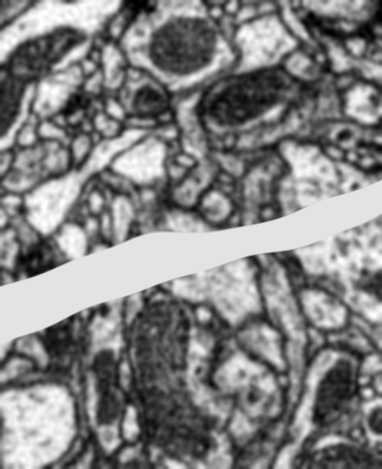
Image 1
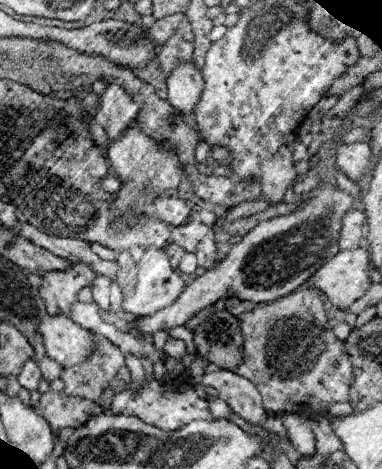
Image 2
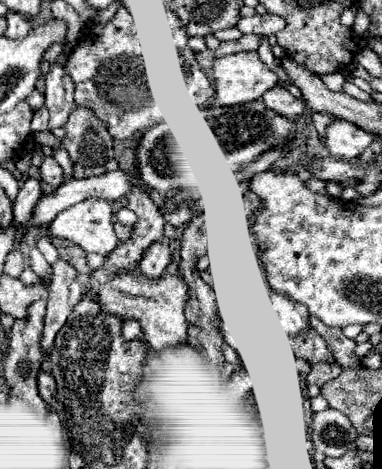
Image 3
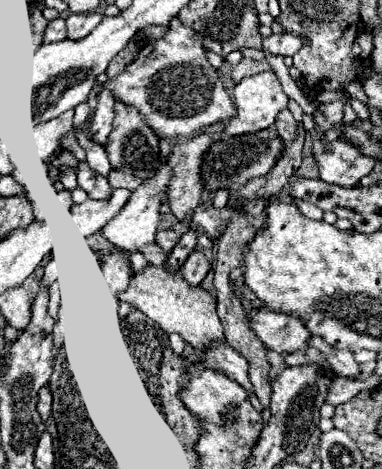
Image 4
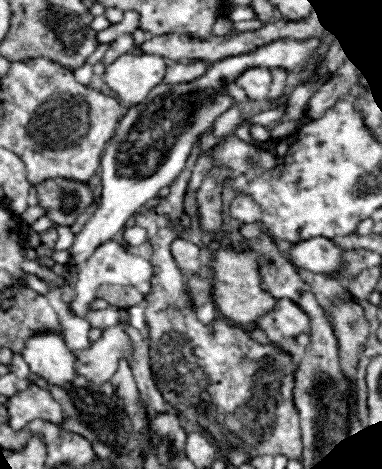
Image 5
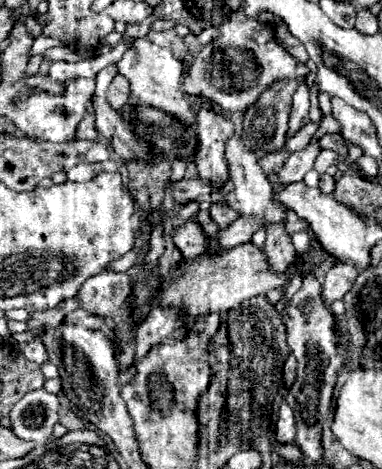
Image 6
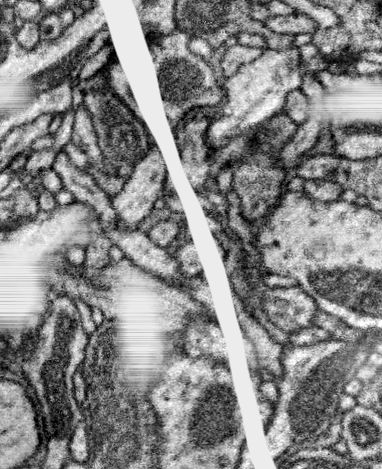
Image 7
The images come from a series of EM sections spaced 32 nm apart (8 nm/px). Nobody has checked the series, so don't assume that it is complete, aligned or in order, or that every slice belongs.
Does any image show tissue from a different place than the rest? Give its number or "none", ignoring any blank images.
none

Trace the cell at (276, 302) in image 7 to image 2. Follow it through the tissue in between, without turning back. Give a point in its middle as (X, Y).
(185, 83)

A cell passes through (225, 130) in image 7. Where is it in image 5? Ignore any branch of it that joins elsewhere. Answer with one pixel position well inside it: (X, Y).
(133, 77)

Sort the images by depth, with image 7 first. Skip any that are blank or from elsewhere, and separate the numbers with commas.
7, 6, 4, 1, 3, 2, 5

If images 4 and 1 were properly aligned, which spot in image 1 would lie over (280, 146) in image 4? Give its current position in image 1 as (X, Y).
(289, 88)

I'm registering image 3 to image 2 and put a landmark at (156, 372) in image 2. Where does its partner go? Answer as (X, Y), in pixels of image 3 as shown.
(22, 170)

